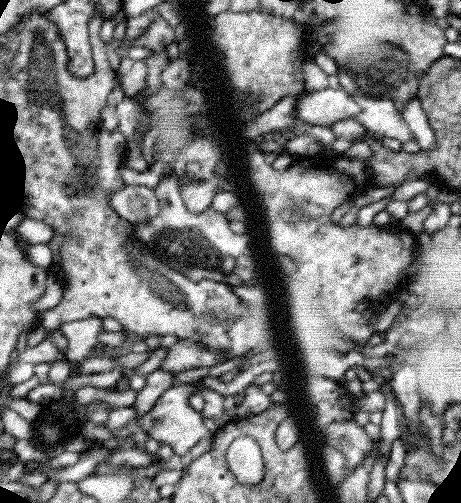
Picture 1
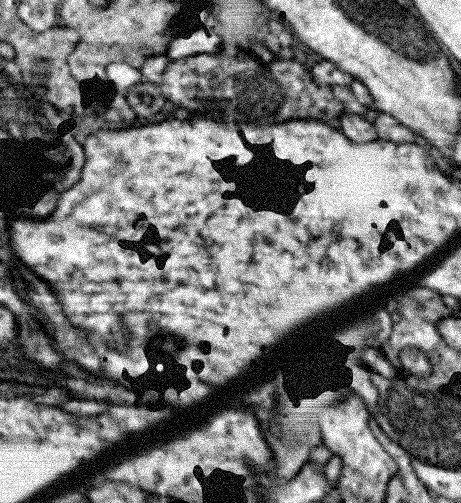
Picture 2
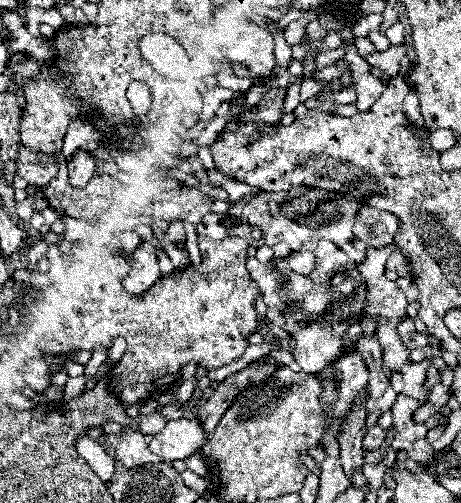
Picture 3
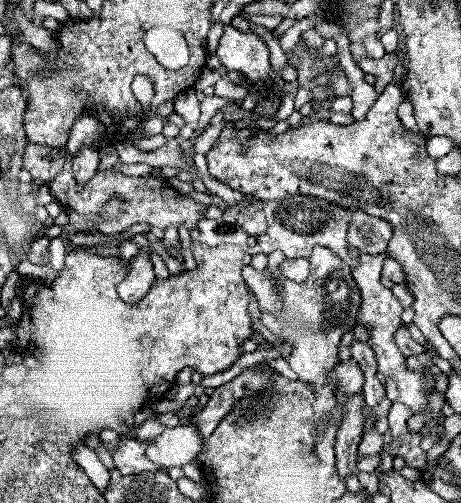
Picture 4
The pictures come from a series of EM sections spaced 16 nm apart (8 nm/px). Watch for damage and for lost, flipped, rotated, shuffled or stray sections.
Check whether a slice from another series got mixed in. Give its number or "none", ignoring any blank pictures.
2

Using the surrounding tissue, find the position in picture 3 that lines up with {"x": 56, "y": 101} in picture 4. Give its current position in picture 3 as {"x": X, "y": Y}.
{"x": 51, "y": 108}

